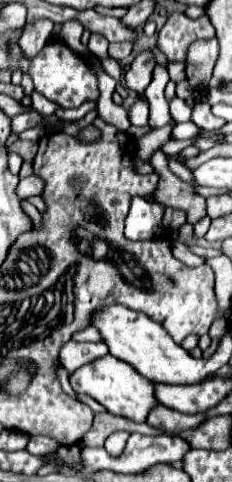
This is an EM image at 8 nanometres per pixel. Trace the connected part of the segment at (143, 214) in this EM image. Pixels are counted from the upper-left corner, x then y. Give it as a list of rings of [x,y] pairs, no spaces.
[[[133,196],[131,210],[125,222],[124,234],[126,238],[137,240],[153,240],[161,236],[161,218],[163,218],[163,206],[157,202],[147,202],[143,196]]]

